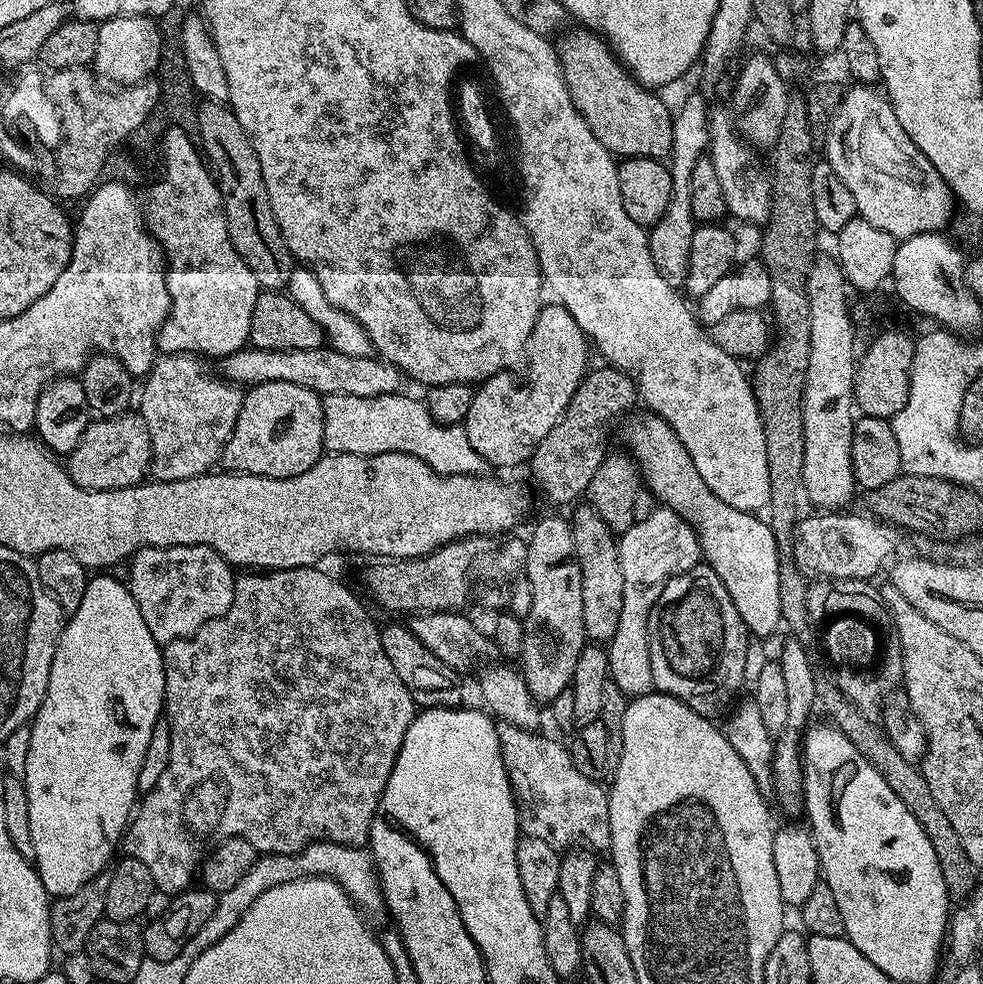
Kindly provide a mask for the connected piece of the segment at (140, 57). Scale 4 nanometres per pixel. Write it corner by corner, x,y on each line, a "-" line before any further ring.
115,16
103,21
98,30
98,50
94,50
91,67
101,81
116,86
136,84
149,79
160,67
160,53
166,37
160,25
150,16

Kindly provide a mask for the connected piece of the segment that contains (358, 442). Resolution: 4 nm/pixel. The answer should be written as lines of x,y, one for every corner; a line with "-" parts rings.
334,394
323,397
324,402
324,447
329,453
345,452
359,456
373,456
383,452
405,452
429,464
435,472
443,476
463,476
480,474
485,471
484,460
470,446
463,427
459,424
438,424
425,406
423,399
397,394
378,398
354,398
354,394

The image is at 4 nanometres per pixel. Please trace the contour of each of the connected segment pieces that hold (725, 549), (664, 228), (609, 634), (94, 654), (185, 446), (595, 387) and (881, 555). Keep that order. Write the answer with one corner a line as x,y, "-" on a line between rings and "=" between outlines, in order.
643,415
629,422
624,440
628,443
627,451
640,469
647,491
653,492
663,507
672,508
696,529
703,563
712,568
718,578
722,578
722,586
726,586
749,633
756,638
770,635
776,627
781,627
782,619
778,547
775,546
774,534
767,519
722,502
722,498
718,498
718,494
714,494
706,482
702,482
698,466
694,466
686,446
682,446
671,426
658,415
=
692,96
681,106
672,118
672,150
670,153
670,171
672,174
672,197
666,206
666,214
657,224
651,225
648,232
650,254
654,258
654,266
658,266
658,274
666,278
673,286
685,283
690,266
691,239
694,238
698,221
694,218
690,206
690,178
694,174
694,166
705,159
712,143
710,127
710,107
700,96
=
587,502
575,505
570,523
572,537
576,543
574,559
582,570
582,622
584,623
584,635
592,642
607,642
614,638
618,630
618,620
622,618
622,562
620,561
620,545
617,533
606,526
606,522
596,513
595,508
=
96,574
89,579
86,595
82,597
82,606
78,606
78,610
67,617
60,633
60,641
56,643
54,650
44,701
30,721
30,754
22,779
26,786
26,798
30,798
30,838
34,838
34,867
40,873
42,886
52,898
69,896
74,894
74,890
82,890
86,882
109,867
113,859
112,844
119,840
121,843
137,807
138,770
142,770
142,758
146,758
146,746
150,746
154,726
162,719
165,711
162,646
150,634
150,626
146,626
146,618
142,618
142,610
138,610
138,602
134,602
127,583
120,581
119,584
114,577
108,575
112,574
=
164,354
156,361
156,365
152,371
148,373
146,379
143,381
144,393
139,393
138,404
140,400
140,408
138,407
138,414
146,422
146,426
150,430
150,438
152,439
152,462
150,465
150,472
156,480
185,480
186,478
194,478
195,476
202,476
213,471
215,464
221,463
224,455
224,447
230,438
230,434
234,430
234,422
238,422
238,410
242,410
242,402
244,401
244,392
241,391
237,385
221,378
215,371
211,372
204,364
203,359
197,358
192,354
=
593,367
585,376
574,398
570,398
570,406
564,411
564,416
556,423
554,430
550,430
546,438
542,438
531,458
533,478
556,504
564,504
572,499
575,501
587,493
590,478
594,478
594,470
598,470
598,466
604,461
604,443
608,440
608,427
611,426
612,419
622,415
632,403
637,403
638,393
631,376
618,368
603,367
=
816,514
820,516
808,516
805,515
803,519
799,521
799,525
796,529
796,565
806,577
808,578
827,578
830,580
863,580
865,582
871,581
871,576
876,576
880,571
889,567
890,561
897,555
896,551
900,548
900,535
902,535
901,529
893,527
889,523
885,523
881,519
873,518
871,515
863,514
864,516
844,516
848,514

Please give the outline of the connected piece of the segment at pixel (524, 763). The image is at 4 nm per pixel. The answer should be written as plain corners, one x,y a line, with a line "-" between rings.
505,723
499,725
498,731
502,762
519,801
521,833
542,838
542,842
550,842
557,850
572,850
575,844
585,844
588,847
585,849
593,853
607,853
612,843
605,785
581,774
578,766
574,766
571,751
556,740
539,736
539,731

